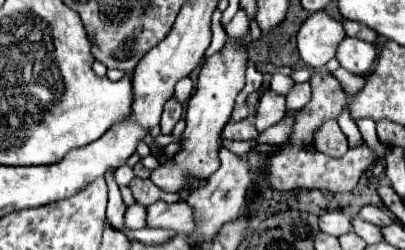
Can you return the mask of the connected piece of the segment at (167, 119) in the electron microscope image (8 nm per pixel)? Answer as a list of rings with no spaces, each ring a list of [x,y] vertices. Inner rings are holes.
[[[174,96],[166,102],[164,106],[164,114],[162,114],[162,122],[160,122],[160,128],[162,128],[162,134],[170,134],[174,124],[182,118],[182,112],[184,112],[184,104],[180,104]]]

